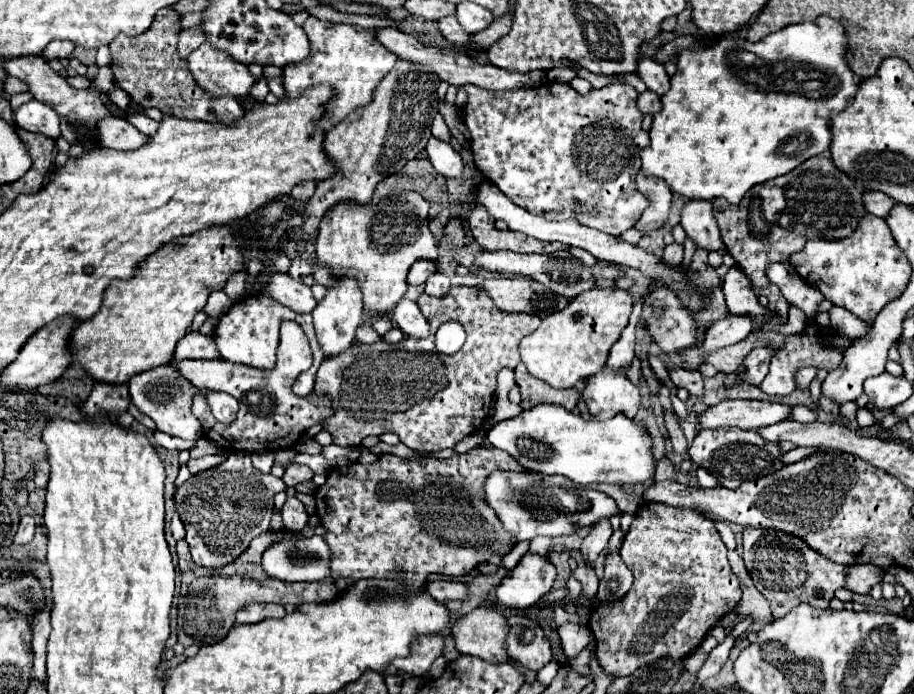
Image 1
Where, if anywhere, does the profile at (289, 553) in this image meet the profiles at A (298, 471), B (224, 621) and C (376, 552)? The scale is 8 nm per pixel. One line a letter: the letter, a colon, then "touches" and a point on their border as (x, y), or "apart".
A: apart
B: touches (277, 577)
C: touches (329, 553)

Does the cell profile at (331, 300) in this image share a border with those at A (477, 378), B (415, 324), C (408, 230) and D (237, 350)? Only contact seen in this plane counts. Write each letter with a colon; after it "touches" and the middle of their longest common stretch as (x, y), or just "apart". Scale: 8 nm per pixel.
A: touches (341, 352)
B: apart
C: touches (359, 289)
D: touches (316, 335)

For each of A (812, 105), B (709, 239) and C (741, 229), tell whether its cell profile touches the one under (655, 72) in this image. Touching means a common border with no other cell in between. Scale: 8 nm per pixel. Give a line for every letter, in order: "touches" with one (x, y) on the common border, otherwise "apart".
A: touches (668, 89)
B: apart
C: apart

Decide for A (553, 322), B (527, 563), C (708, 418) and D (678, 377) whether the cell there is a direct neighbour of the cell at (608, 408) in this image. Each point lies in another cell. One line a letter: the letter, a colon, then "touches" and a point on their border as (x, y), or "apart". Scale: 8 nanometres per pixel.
A: touches (593, 373)
B: apart
C: apart
D: apart

